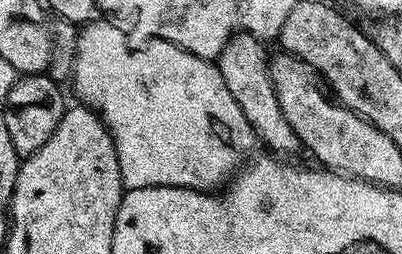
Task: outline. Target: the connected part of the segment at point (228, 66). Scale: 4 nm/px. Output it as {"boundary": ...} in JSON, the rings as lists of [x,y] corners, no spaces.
{"boundary":[[[238,32],[230,38],[230,42],[218,57],[218,67],[222,80],[226,82],[226,90],[230,90],[234,102],[242,106],[242,114],[246,114],[246,122],[250,122],[253,137],[265,144],[267,151],[279,154],[284,158],[292,158],[302,145],[298,134],[286,122],[286,114],[282,114],[282,106],[278,106],[278,94],[274,94],[270,52],[267,52],[265,41],[248,32]]]}

